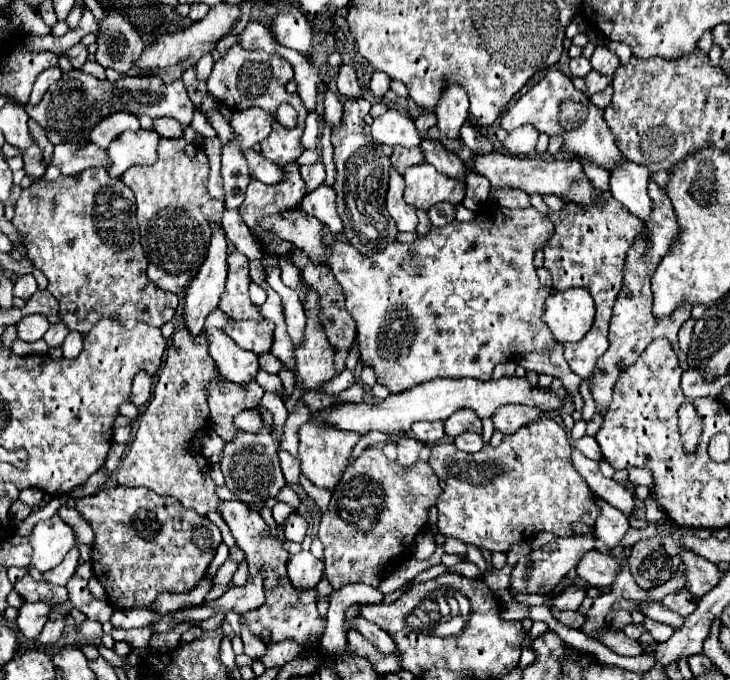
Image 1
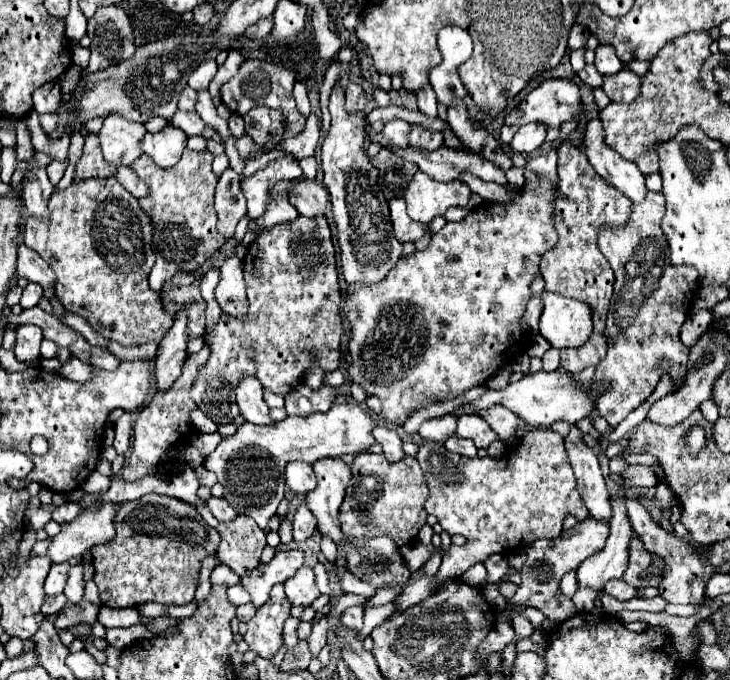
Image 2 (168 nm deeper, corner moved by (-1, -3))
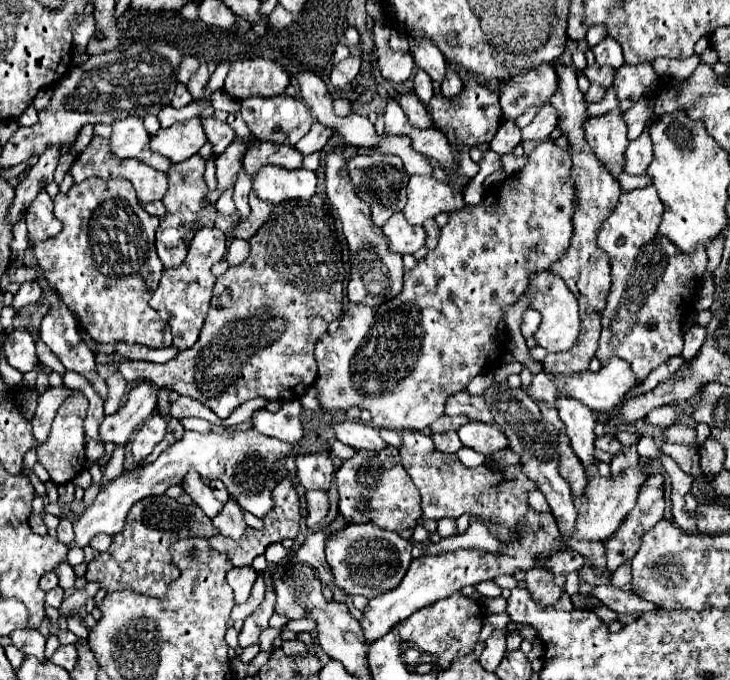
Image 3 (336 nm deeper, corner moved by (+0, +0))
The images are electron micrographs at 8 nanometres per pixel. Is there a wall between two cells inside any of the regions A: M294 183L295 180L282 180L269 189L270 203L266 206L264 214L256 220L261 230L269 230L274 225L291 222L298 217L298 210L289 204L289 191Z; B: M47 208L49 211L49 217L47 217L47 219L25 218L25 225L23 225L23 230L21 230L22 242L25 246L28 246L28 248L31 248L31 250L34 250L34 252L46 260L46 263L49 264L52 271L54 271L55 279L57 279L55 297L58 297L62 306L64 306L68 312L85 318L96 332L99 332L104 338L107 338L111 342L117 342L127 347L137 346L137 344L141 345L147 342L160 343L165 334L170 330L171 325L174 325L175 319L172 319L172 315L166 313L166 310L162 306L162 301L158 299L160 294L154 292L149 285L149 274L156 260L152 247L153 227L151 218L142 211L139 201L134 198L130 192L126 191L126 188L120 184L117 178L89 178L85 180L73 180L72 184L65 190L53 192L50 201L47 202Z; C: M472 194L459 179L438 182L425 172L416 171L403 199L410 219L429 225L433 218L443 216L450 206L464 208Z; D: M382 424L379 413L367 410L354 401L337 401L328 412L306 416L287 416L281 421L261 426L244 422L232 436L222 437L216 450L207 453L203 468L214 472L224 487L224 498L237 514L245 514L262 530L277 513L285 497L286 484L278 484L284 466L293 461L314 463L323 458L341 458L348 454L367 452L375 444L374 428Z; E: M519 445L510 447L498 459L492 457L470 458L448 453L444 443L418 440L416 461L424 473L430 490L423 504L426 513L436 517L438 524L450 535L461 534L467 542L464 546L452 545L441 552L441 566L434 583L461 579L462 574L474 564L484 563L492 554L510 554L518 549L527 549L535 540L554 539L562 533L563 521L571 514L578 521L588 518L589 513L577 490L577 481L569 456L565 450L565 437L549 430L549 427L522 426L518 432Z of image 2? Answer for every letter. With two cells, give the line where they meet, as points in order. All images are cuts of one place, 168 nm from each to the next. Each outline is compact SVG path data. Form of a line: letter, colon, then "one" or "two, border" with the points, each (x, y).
A: one
B: one
C: one
D: one
E: one

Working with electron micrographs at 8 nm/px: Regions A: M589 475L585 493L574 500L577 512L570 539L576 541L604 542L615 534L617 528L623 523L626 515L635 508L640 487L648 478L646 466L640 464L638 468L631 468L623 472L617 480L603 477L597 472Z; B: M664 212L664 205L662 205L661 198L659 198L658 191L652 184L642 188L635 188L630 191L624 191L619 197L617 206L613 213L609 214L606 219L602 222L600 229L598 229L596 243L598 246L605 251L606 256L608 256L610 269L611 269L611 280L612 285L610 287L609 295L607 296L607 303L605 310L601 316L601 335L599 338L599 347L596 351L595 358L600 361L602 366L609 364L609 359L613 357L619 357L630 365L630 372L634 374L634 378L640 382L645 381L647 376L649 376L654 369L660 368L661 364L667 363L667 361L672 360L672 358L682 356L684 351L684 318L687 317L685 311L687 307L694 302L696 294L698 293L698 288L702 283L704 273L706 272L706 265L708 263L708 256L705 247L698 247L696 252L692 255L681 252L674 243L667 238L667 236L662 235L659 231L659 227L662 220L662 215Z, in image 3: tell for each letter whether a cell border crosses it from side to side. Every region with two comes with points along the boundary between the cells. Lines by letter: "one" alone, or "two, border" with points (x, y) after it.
A: one
B: one

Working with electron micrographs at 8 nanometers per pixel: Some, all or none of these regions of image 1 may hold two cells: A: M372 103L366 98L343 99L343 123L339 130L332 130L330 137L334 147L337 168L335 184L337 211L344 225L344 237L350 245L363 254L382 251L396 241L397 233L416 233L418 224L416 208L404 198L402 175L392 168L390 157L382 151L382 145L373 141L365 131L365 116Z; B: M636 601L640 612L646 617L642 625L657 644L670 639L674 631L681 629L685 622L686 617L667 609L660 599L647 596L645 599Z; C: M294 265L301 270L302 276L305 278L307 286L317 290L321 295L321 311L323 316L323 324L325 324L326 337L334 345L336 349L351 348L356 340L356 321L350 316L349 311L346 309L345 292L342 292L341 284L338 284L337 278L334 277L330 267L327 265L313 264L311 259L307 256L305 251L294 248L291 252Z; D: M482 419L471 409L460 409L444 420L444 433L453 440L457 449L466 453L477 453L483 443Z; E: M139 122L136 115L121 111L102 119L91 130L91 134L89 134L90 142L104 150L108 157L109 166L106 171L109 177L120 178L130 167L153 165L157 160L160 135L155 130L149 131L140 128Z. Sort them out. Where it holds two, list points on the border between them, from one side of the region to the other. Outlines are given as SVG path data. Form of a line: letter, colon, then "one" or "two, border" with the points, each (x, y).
A: two, border (391, 167), (389, 169), (384, 205), (398, 231)
B: two, border (646, 618), (653, 618), (669, 624), (675, 630)
C: one
D: two, border (480, 433), (465, 431), (452, 439)
E: two, border (140, 128), (124, 130), (103, 149)

